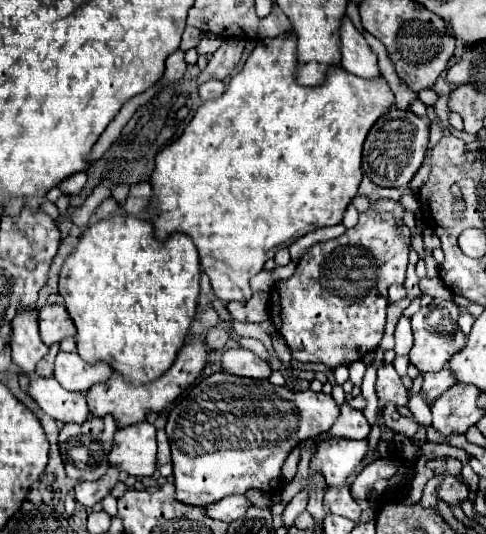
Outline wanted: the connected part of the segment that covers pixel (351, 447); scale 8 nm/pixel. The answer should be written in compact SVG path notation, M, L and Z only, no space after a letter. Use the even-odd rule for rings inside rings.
M326 437L318 443L318 451L312 455L312 467L320 469L328 487L346 485L348 477L356 473L362 457L368 451L366 441L344 441L340 437Z

